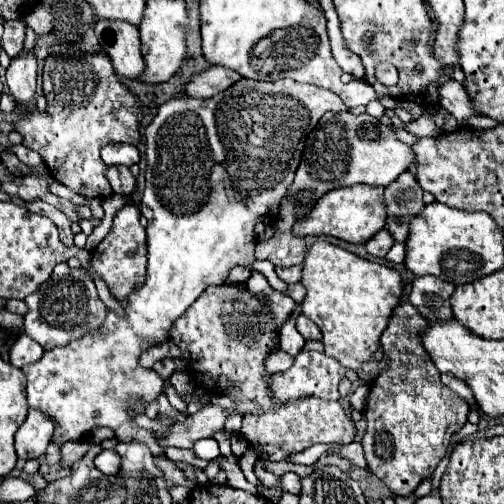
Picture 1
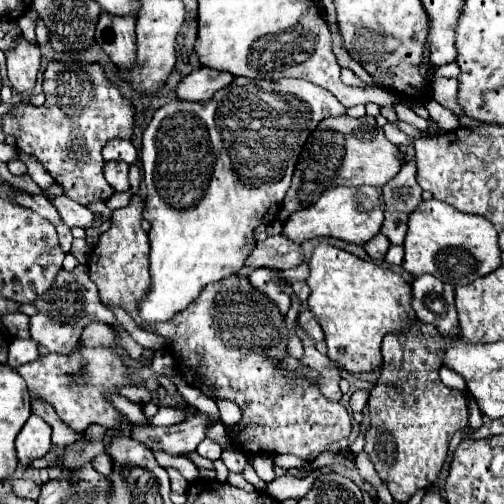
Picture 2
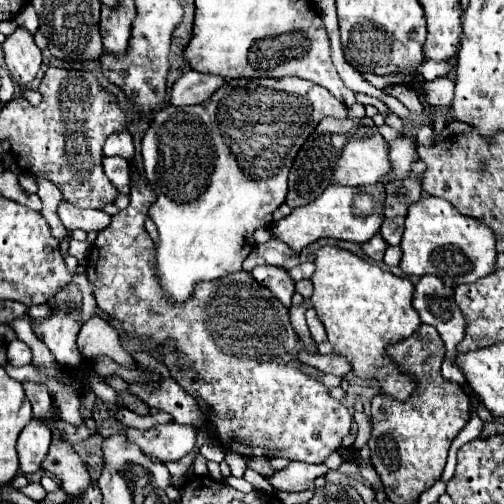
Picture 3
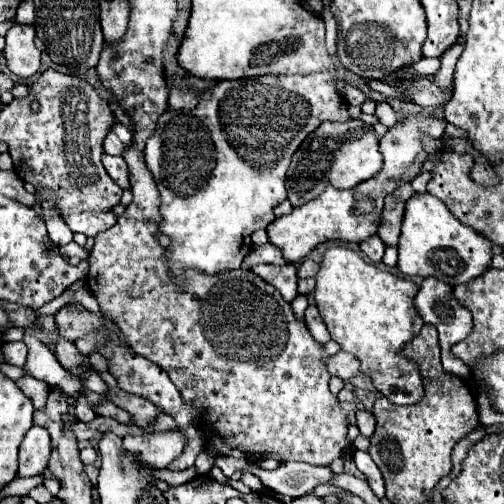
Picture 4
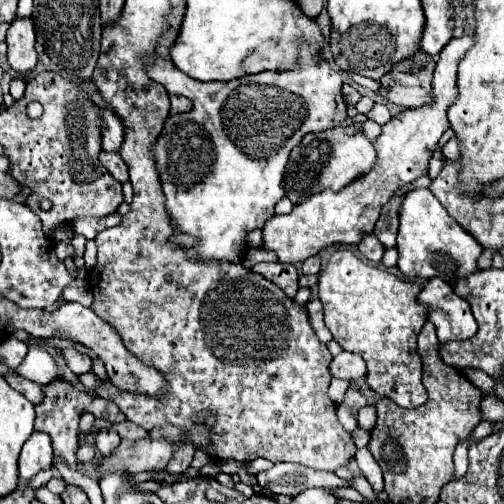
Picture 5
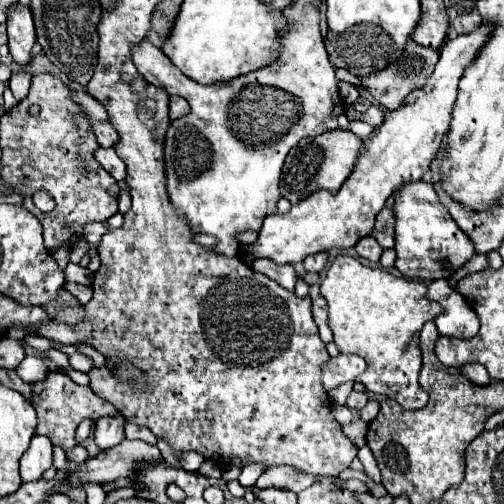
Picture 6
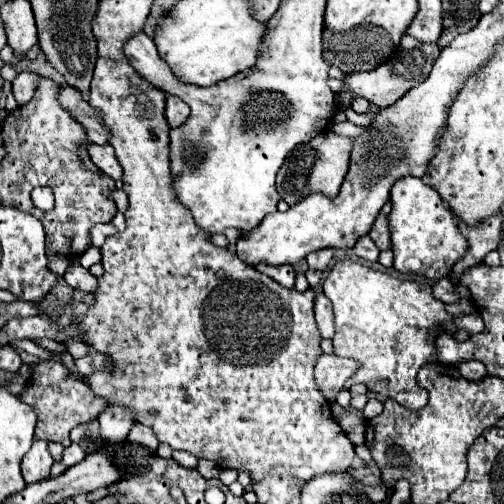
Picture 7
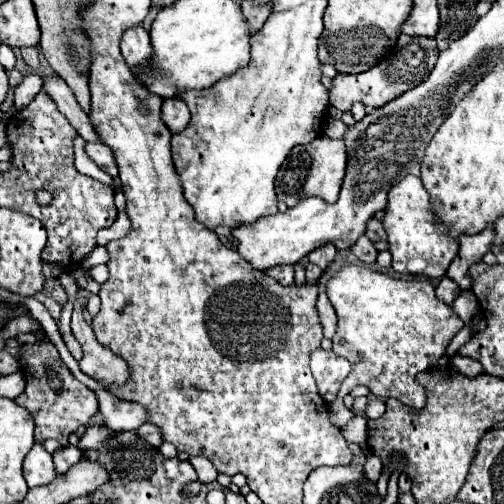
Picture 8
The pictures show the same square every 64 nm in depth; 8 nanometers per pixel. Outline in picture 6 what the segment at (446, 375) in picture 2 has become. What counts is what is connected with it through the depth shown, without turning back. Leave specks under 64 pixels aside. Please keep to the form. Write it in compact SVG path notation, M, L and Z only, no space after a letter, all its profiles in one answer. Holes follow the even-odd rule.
M434 280L428 286L428 298L440 302L444 308L444 314L434 320L442 336L472 338L478 334L480 320L474 308L448 284L448 280Z

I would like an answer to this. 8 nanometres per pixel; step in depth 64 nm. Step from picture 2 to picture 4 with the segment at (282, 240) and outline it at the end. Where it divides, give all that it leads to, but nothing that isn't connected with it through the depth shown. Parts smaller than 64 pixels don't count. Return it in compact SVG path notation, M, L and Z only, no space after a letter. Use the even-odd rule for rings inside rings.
M262 244L262 246L254 246L252 252L244 258L242 268L250 270L256 264L286 264L286 260L282 258L282 250L272 246L272 244Z

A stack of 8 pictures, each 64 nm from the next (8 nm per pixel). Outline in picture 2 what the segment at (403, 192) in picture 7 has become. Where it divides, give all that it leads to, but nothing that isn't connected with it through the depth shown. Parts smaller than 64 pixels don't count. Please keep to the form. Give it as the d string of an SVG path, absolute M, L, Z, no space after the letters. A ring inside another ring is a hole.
M436 198L424 200L408 218L408 232L404 240L404 262L402 268L412 276L432 274L452 286L470 284L480 276L494 272L500 260L498 232L484 220L484 216L464 214L446 202Z

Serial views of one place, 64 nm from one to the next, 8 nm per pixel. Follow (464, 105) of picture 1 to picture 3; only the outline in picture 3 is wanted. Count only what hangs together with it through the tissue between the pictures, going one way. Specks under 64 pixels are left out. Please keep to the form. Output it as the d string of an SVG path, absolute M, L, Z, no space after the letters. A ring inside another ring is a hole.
M444 78L444 82L440 82L440 80L424 82L422 90L424 90L422 98L424 98L424 102L428 106L444 106L444 108L448 108L452 104L454 82L450 78Z

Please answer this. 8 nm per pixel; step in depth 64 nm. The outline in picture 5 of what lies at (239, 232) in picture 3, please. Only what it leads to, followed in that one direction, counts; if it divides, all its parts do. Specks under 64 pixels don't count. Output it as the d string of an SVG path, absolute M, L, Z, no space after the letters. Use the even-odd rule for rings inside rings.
M308 44L300 46L300 56L294 70L268 70L230 82L198 82L158 54L146 56L144 68L148 76L162 84L168 92L186 92L186 96L192 100L192 112L170 116L160 138L152 146L172 224L182 234L198 236L200 242L192 248L198 260L224 260L238 264L248 248L246 234L262 228L266 220L274 216L276 202L284 198L282 176L290 150L298 146L306 134L336 128L346 118L346 102L342 100L344 78L322 52L312 52Z

